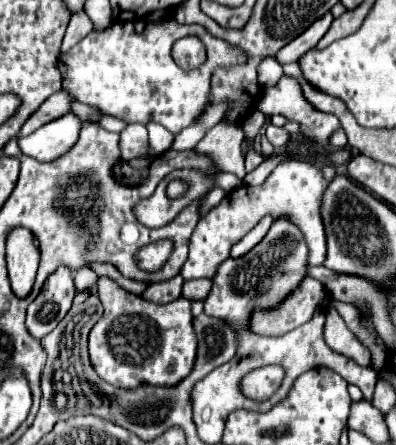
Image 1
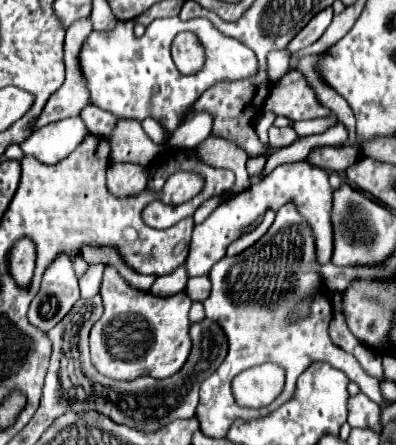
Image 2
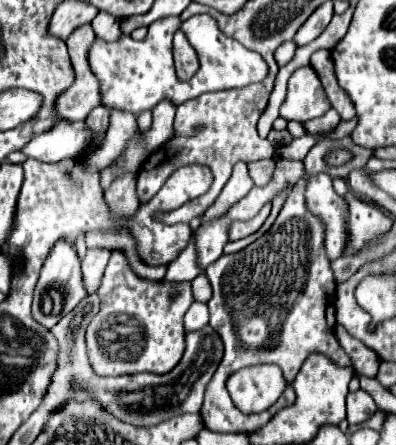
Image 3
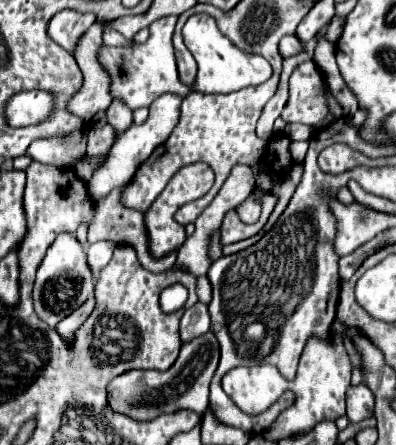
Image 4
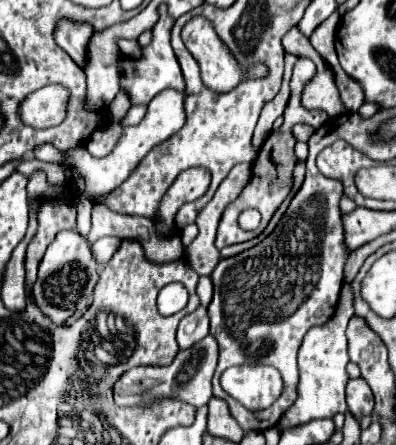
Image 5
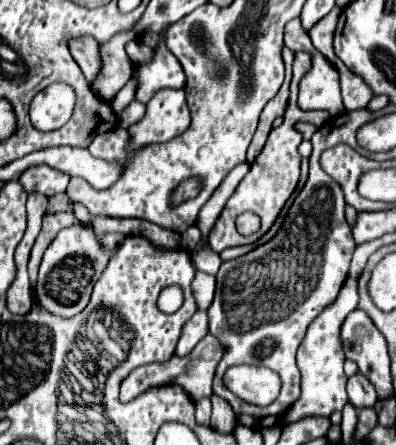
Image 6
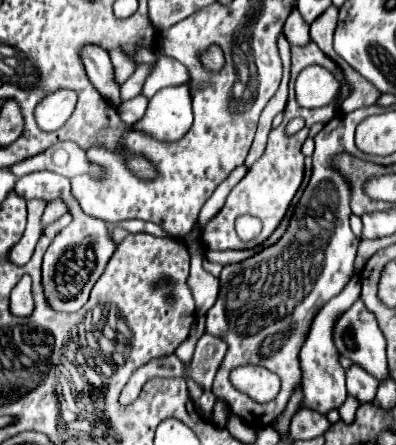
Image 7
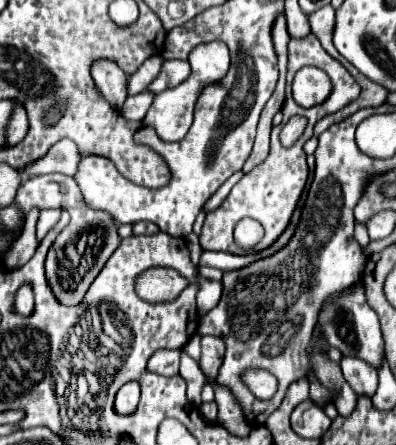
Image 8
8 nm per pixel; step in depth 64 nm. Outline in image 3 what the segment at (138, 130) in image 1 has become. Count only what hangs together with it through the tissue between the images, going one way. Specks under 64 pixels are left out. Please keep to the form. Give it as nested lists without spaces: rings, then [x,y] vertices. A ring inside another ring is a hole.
[[[110,112],[110,128],[108,128],[106,134],[108,134],[108,136],[106,136],[102,148],[82,160],[86,172],[102,170],[102,168],[106,168],[114,158],[118,158],[118,154],[122,152],[122,148],[126,146],[126,142],[128,142],[132,136],[138,134],[136,116],[132,116],[130,112]]]

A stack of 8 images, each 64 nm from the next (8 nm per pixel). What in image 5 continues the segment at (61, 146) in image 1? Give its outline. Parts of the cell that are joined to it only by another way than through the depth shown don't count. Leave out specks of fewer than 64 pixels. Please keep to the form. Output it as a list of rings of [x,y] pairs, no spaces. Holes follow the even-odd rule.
[[[50,144],[38,146],[38,148],[34,150],[34,156],[36,156],[38,160],[44,160],[44,162],[56,162],[56,164],[62,162],[62,152],[56,150],[56,148],[50,146]]]

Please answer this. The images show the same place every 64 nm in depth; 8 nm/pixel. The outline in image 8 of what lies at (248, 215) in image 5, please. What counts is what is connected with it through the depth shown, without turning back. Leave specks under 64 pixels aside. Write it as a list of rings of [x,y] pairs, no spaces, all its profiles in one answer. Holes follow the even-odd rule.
[[[244,218],[236,224],[236,230],[234,230],[234,240],[240,248],[246,248],[246,250],[252,250],[260,240],[264,238],[264,230],[260,226],[260,222],[252,220],[252,218]]]

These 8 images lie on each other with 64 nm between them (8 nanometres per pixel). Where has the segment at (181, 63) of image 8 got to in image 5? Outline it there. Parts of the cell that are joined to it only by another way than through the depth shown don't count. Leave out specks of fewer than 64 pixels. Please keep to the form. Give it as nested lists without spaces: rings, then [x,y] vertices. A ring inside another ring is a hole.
[[[162,16],[158,20],[158,24],[154,26],[154,30],[152,30],[154,38],[152,38],[150,46],[144,48],[142,58],[140,60],[124,58],[122,64],[120,64],[120,74],[122,74],[120,84],[128,92],[132,104],[148,104],[158,92],[162,92],[166,88],[174,88],[174,90],[180,90],[180,92],[184,90],[184,76],[182,76],[182,70],[176,62],[172,46],[170,46],[172,24],[174,24],[174,20],[170,16]]]

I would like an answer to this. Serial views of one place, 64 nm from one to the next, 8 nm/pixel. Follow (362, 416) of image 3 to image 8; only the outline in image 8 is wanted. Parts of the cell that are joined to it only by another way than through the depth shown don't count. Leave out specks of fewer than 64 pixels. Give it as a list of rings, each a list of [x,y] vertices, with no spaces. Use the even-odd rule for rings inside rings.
[[[342,356],[340,360],[342,372],[346,382],[354,388],[358,396],[367,395],[372,397],[378,387],[378,372],[370,364],[364,364],[364,360],[356,360],[352,356]]]

